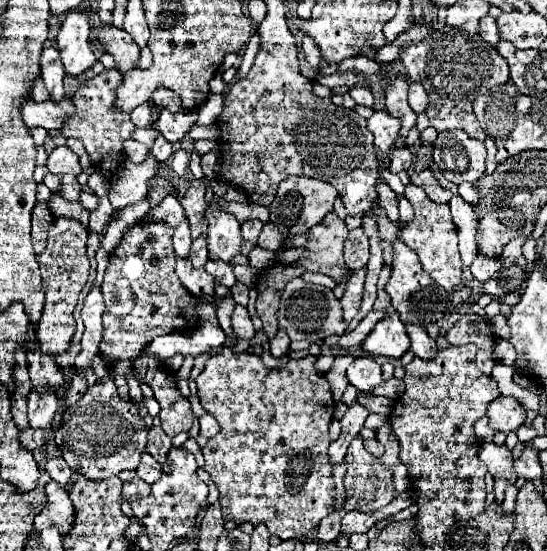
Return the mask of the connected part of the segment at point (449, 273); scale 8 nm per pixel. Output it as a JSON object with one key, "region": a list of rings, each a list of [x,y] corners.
{"region":[[[407,184],[405,186],[405,198],[413,204],[415,214],[413,220],[405,222],[401,226],[401,240],[405,242],[405,246],[409,246],[411,250],[417,252],[423,270],[445,290],[453,290],[457,286],[461,286],[463,278],[461,278],[461,256],[459,256],[459,248],[457,248],[457,228],[453,224],[451,218],[451,208],[449,204],[435,204],[425,192],[423,188],[417,188],[415,184]]]}

